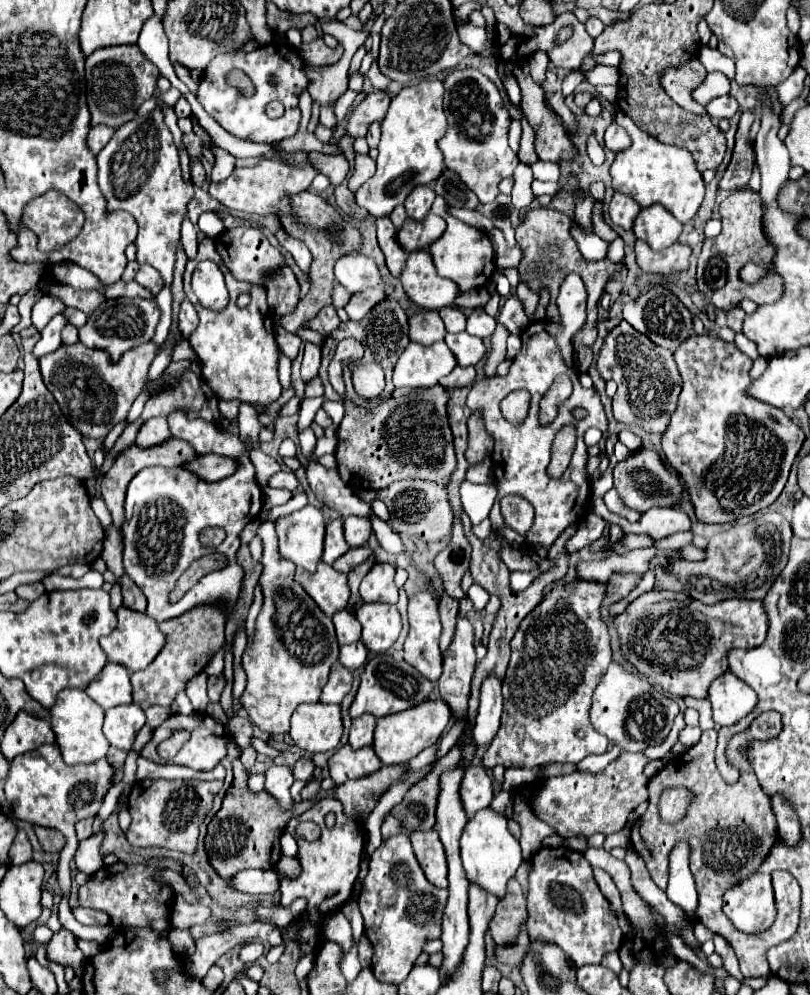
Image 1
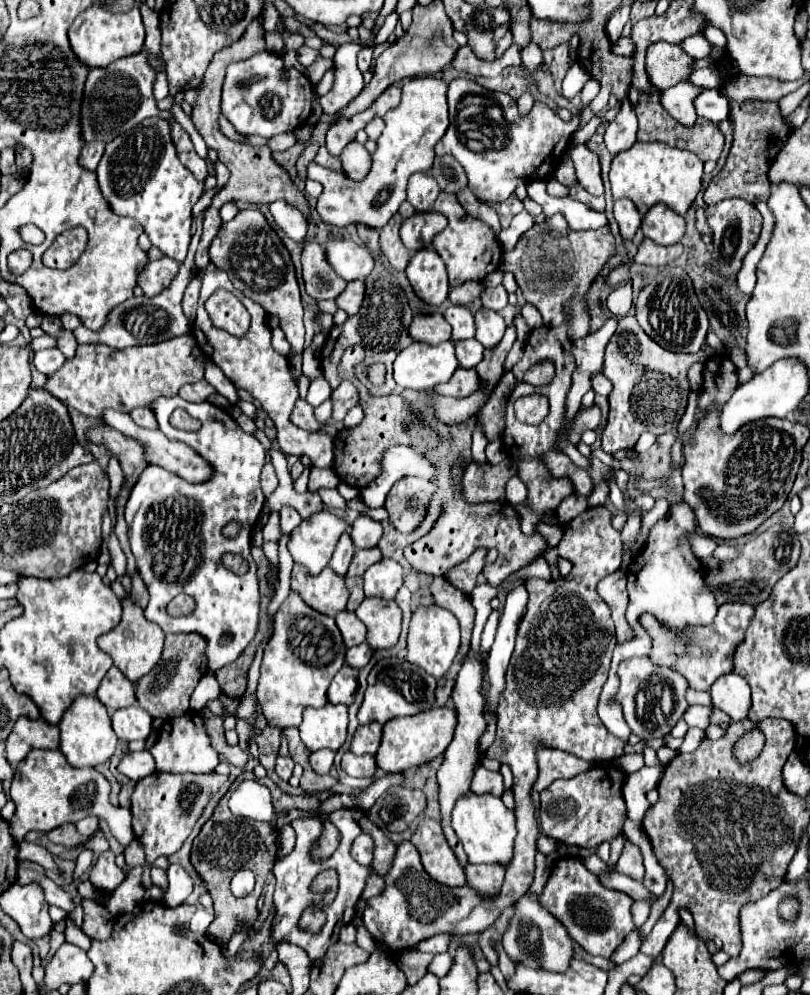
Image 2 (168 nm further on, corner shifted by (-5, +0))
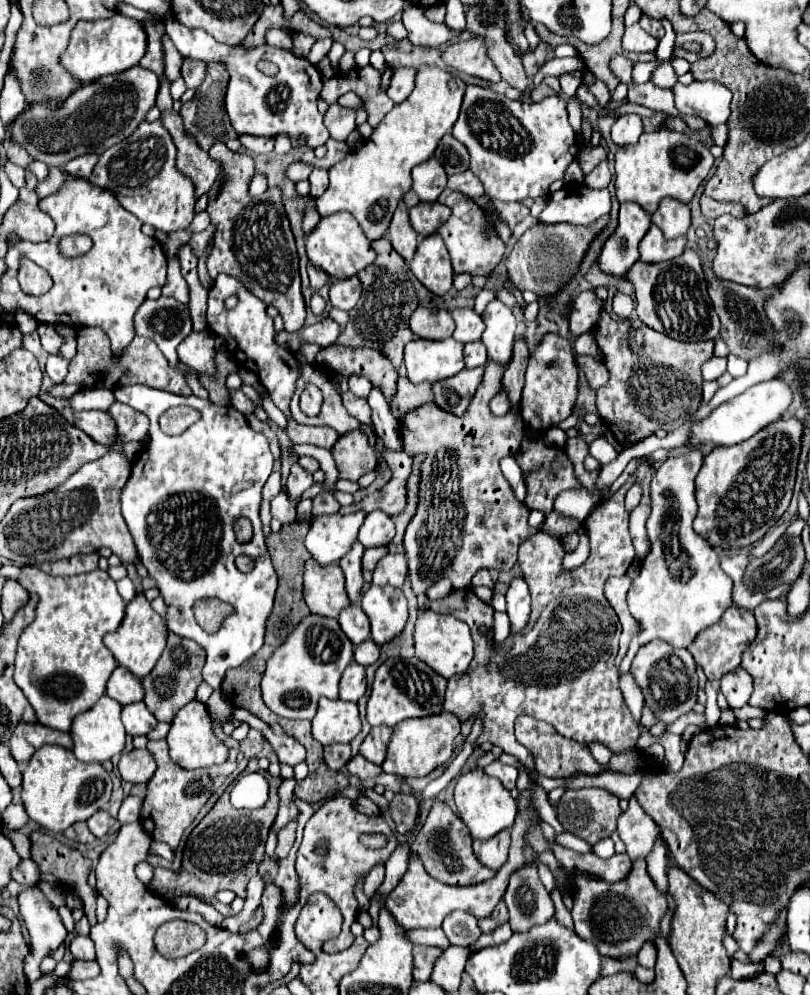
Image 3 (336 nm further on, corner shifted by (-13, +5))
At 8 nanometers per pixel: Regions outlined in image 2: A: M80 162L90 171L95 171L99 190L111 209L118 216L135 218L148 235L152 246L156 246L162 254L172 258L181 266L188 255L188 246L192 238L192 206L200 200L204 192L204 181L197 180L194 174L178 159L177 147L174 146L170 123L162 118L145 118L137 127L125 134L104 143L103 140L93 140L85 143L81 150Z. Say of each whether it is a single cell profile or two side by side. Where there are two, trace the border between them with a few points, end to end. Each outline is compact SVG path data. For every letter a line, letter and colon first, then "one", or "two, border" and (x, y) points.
A: two, border (106, 143), (101, 157), (95, 170)

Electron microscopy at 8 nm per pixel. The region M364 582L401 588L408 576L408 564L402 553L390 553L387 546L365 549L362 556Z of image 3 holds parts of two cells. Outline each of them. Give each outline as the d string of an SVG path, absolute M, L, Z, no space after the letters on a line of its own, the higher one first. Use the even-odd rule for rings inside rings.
M387 546L365 549L361 563L364 582L371 584L376 564L378 564L378 561L381 561L382 556L388 554L388 552Z
M390 553L382 556L373 573L371 584L390 585L401 588L408 576L408 564L402 553Z

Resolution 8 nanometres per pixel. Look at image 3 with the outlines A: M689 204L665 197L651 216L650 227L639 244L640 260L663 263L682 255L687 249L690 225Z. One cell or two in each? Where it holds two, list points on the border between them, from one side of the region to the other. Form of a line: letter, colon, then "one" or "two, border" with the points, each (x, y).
A: two, border (651, 224), (654, 224), (667, 238), (675, 238), (680, 235), (686, 236)

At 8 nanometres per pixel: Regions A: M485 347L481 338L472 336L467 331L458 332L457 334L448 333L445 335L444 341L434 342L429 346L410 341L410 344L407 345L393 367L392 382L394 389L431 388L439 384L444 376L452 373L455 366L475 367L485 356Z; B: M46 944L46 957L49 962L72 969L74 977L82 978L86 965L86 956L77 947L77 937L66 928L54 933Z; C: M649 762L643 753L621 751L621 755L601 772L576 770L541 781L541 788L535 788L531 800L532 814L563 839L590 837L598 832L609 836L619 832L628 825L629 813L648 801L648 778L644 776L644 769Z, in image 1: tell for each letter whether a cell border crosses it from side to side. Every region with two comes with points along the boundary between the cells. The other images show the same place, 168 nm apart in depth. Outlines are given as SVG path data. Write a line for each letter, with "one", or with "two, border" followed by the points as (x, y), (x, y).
A: two, border (444, 340), (452, 353), (458, 365)
B: one
C: one

